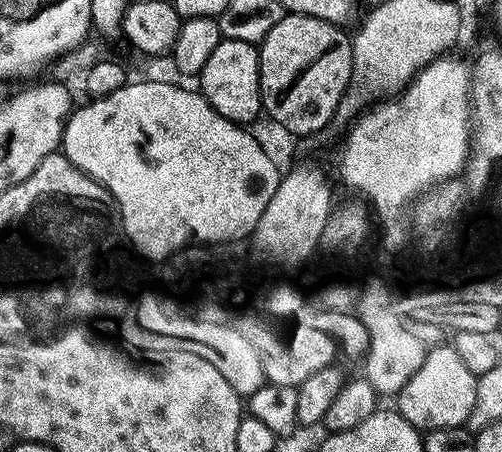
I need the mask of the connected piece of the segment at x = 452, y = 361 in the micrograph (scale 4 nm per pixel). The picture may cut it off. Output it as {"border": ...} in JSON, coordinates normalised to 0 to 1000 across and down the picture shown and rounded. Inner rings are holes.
{"border":[[[867,761],[837,821],[789,872],[791,912],[835,954],[926,942],[948,892],[952,834],[932,816],[902,761]]]}

